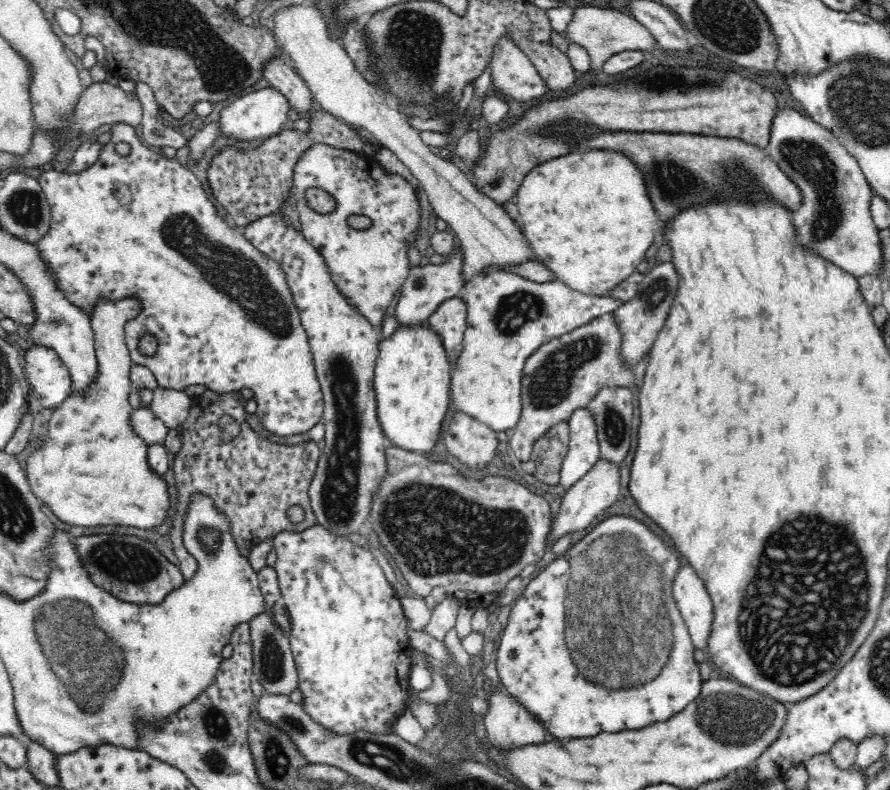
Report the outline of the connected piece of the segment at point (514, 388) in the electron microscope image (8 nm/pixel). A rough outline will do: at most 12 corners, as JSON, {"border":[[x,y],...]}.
{"border":[[475,274],[450,395],[496,432],[550,338],[622,303],[560,278]]}

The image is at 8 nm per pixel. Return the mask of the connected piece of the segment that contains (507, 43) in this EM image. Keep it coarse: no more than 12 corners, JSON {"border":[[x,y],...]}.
{"border":[[510,39],[494,47],[491,92],[518,102],[549,88]]}

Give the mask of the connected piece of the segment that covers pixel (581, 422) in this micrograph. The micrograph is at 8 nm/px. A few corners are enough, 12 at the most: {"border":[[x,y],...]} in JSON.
{"border":[[589,407],[567,423],[560,474],[566,490],[601,460]]}

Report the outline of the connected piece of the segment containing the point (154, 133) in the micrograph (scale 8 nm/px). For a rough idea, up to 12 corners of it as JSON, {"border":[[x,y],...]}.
{"border":[[136,83],[142,138],[148,146],[182,148],[180,129],[159,117],[148,85]]}

